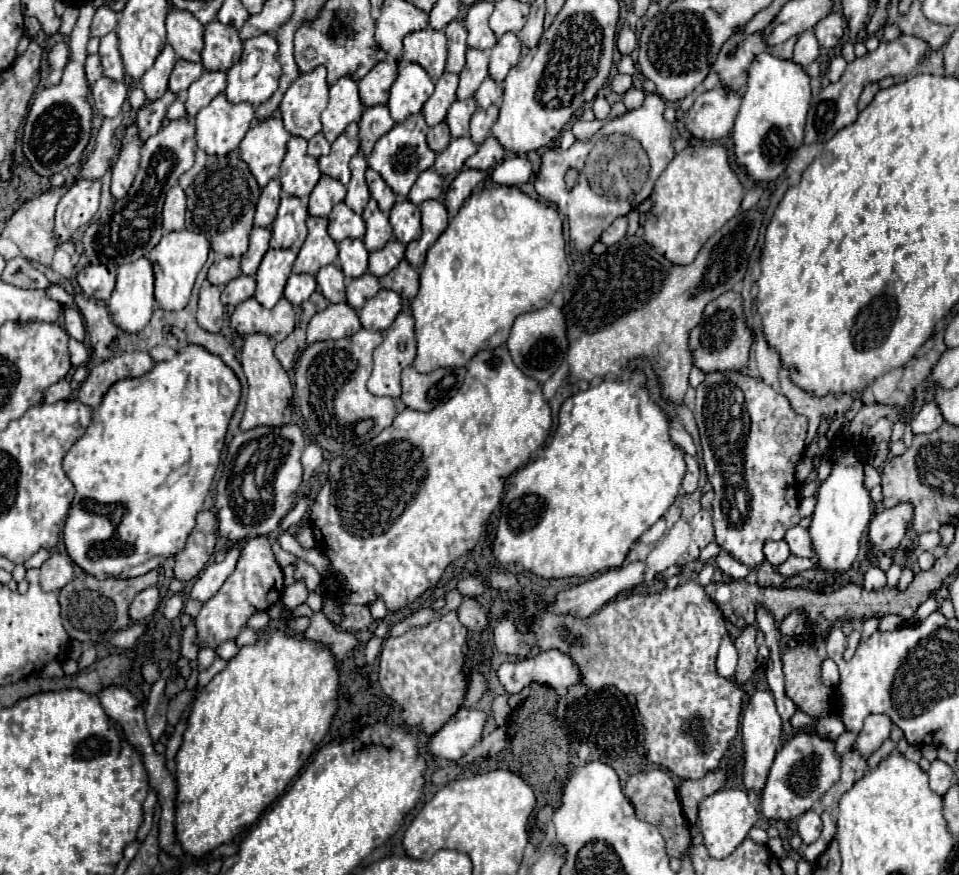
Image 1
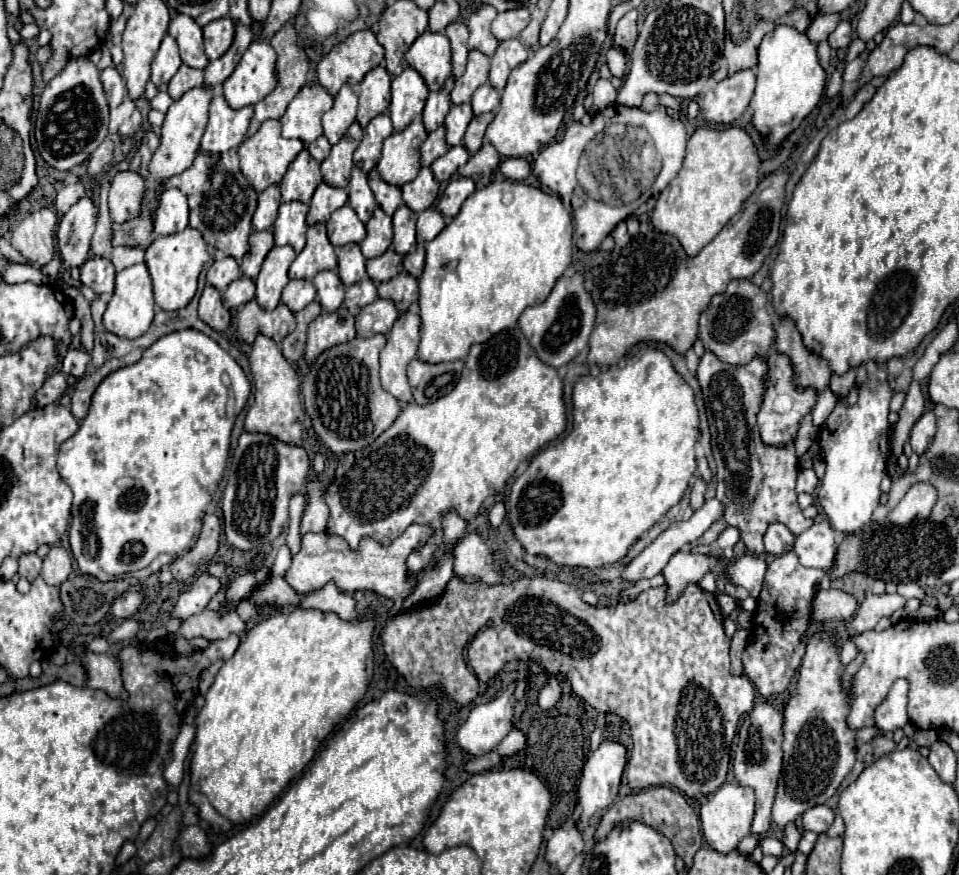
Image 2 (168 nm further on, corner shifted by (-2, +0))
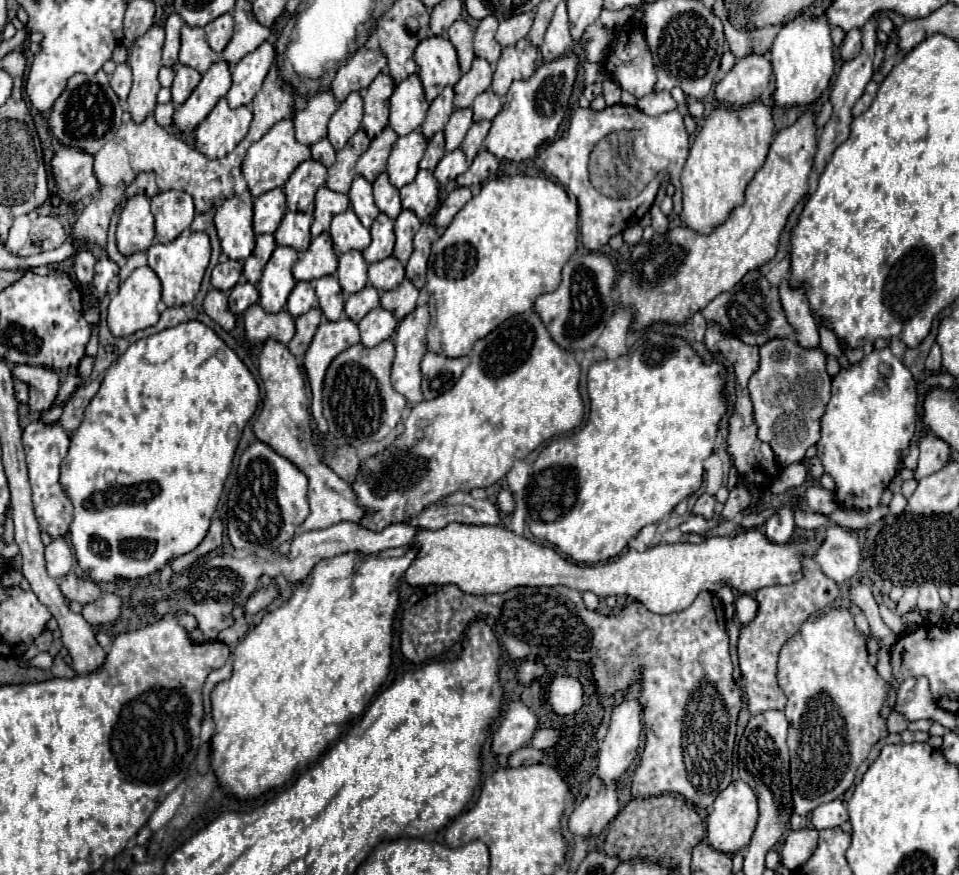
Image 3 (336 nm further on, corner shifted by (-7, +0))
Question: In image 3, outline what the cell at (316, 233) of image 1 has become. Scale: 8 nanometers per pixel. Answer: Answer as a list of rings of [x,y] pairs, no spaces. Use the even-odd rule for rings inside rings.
[[[327,232],[315,236],[311,240],[311,246],[303,252],[303,256],[299,256],[299,260],[293,266],[293,278],[307,282],[335,272],[337,272],[337,256],[333,252],[333,242]]]

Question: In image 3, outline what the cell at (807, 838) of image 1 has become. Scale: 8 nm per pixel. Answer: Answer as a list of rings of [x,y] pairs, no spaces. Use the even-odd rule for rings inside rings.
[[[831,800],[827,804],[821,804],[811,814],[811,824],[815,830],[835,828],[849,820],[849,812],[841,800]]]

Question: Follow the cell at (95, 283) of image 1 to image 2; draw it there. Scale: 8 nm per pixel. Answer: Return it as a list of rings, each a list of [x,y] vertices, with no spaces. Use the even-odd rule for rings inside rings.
[[[94,256],[82,264],[80,272],[82,272],[82,284],[90,286],[96,294],[104,294],[104,292],[112,294],[114,292],[116,270],[110,260]]]

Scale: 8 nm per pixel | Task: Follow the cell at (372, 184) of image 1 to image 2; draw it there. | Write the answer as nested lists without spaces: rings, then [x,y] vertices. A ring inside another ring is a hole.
[[[372,170],[372,172],[368,174],[368,184],[370,184],[370,188],[372,188],[374,196],[376,196],[378,206],[380,206],[388,216],[392,216],[394,210],[402,204],[402,190],[400,190],[398,186],[386,184],[386,182],[380,178],[378,170]]]

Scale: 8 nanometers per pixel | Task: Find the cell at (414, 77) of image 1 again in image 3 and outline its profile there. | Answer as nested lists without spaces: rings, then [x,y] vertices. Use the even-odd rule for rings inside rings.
[[[411,74],[401,84],[395,86],[395,92],[391,96],[389,126],[393,126],[393,130],[399,136],[405,136],[421,126],[427,108],[429,102],[425,98],[423,84],[417,74]]]

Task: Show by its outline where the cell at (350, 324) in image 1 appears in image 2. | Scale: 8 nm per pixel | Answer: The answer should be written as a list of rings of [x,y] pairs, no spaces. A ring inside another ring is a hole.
[[[340,306],[334,314],[320,314],[308,328],[308,342],[304,350],[306,364],[310,366],[324,350],[330,350],[340,342],[348,342],[354,336],[354,316],[344,306]]]

